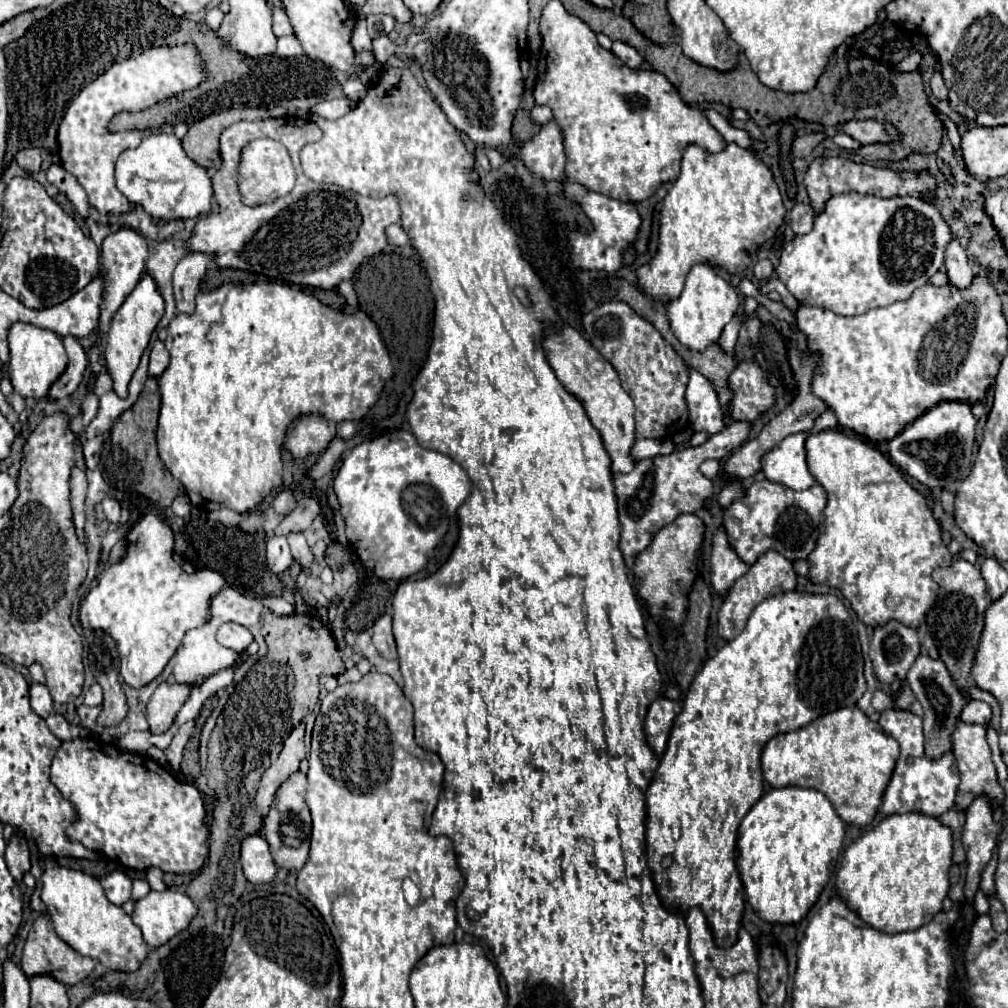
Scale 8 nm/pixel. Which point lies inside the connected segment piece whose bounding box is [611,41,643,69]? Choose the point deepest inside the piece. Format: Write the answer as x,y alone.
628,55

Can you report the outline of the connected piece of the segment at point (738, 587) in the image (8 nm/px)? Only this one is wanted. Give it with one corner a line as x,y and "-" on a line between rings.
769,549
765,551
751,567
749,571
739,577
733,587
725,593
725,599
723,599
723,605
719,609
719,635
723,639
735,639
743,629
745,629
745,623
749,619
749,613
753,611
753,607
757,603
761,603
763,599
771,597
771,595
777,595
777,593
785,593
785,591
791,591
795,589
795,581
797,581
797,575
793,571
793,565
789,559
785,559
779,551
775,549

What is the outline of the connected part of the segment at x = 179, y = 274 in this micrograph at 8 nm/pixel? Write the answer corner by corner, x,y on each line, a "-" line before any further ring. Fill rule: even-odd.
201,253
185,255
175,271
173,271
173,297
179,313
193,315
195,311
195,295
199,289
199,281
205,275
213,257

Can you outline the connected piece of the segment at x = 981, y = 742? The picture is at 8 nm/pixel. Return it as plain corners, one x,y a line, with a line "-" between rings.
957,721
955,723
955,731
953,731
953,753
957,757
957,767
959,767
959,773
961,773
961,783
959,783
959,789
957,789
957,805
961,809
969,807
969,803
985,793
989,795
997,805
1003,803
1003,789
997,781
997,773
995,773
995,765
991,761
991,749
989,749
989,743
987,743
987,729
983,725
975,725
975,723
965,723
965,721

